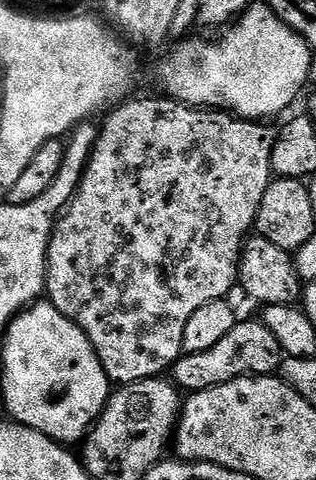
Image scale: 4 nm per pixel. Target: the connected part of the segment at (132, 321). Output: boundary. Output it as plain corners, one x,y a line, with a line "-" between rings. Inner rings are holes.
162,98
163,100
135,100
128,99
126,102
120,103
114,109
115,112
107,121
104,122
103,128
98,129
95,145
91,151
89,162
83,171
81,182
75,191
75,197
71,199
63,215
55,222
55,229
51,235
49,242
49,250
47,251
47,287
45,289
46,299
53,306
57,306
57,310
61,310
61,314
65,314
65,318
69,318
79,327
85,334
85,338
89,338
89,342
93,346
93,350
97,354
97,358
101,362
101,366
105,370
105,374
111,379
112,385
122,386
132,384
133,382
141,382
142,380
154,380
162,377
177,361
180,356
184,355
183,343
185,342
185,326
189,323
189,317
201,307
206,306
208,302
217,302
225,300
229,294
229,290
233,290
233,286
239,279
239,259
243,253
243,244
252,235
255,227
255,219
261,210
261,198
265,198
265,190
271,185
273,173
271,171
271,163
273,162
273,146
277,135
276,129
268,126
266,123
258,120
245,120
241,116
234,115
222,110
212,110
209,108
190,108
188,104
180,104
177,100
170,98

